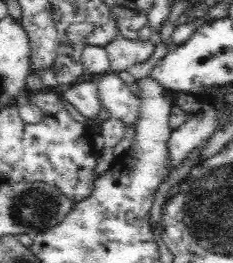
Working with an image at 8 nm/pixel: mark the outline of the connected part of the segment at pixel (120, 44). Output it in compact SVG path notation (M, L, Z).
M118 34L103 48L109 57L110 72L118 73L130 66L147 62L153 56L155 45L150 40L129 40Z

